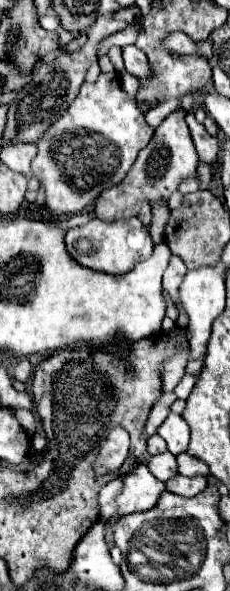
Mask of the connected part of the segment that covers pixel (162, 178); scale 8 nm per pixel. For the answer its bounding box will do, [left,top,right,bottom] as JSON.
[95,112,197,220]

